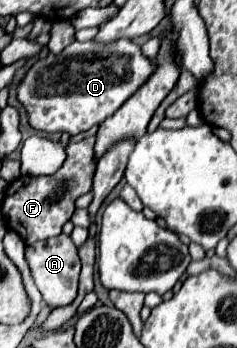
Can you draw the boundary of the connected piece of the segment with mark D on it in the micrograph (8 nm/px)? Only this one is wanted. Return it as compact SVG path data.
M129 39L113 43L73 41L61 53L39 57L21 83L17 99L27 113L29 127L45 133L79 135L113 115L153 73L153 63L141 53L141 47Z

